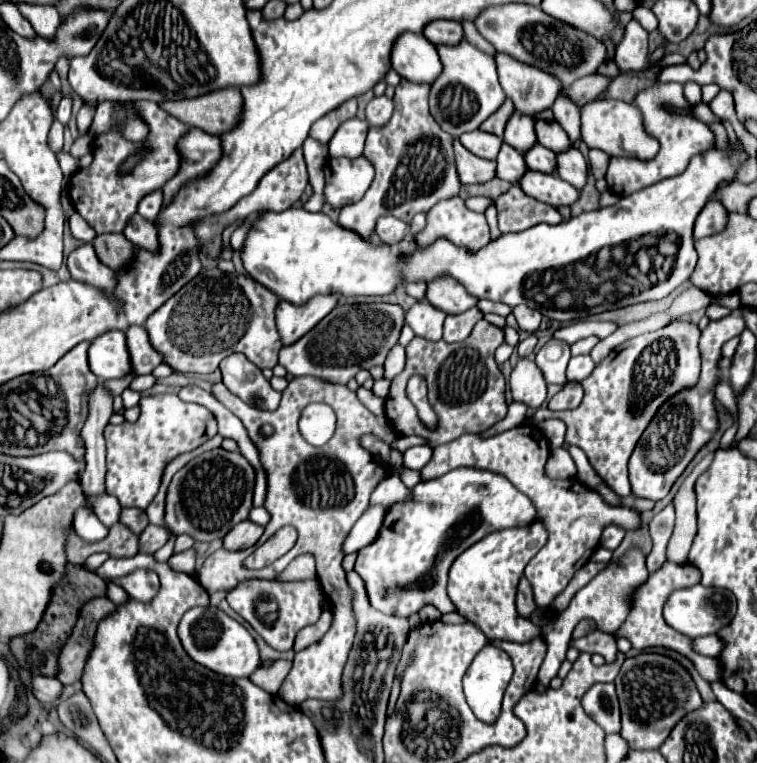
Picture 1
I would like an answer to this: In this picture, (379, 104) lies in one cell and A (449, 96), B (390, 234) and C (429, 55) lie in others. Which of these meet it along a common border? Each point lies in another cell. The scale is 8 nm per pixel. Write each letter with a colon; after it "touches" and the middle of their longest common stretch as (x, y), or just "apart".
A: apart
B: apart
C: apart

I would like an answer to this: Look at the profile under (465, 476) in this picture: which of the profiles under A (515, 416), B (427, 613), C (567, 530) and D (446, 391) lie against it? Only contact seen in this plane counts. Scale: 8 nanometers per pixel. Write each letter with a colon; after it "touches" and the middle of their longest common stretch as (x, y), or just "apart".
A: apart
B: touches (433, 605)
C: touches (495, 472)
D: apart

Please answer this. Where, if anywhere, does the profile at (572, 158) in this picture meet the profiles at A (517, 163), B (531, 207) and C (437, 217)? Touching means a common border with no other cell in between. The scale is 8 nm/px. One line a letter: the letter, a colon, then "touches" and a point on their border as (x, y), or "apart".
A: apart
B: apart
C: apart

